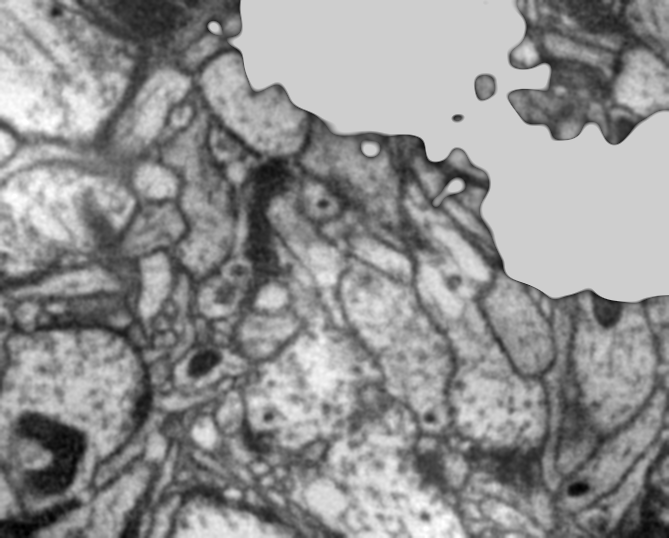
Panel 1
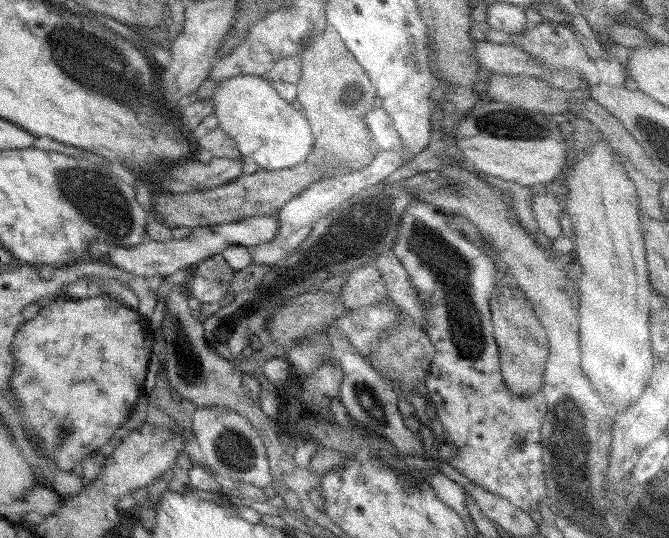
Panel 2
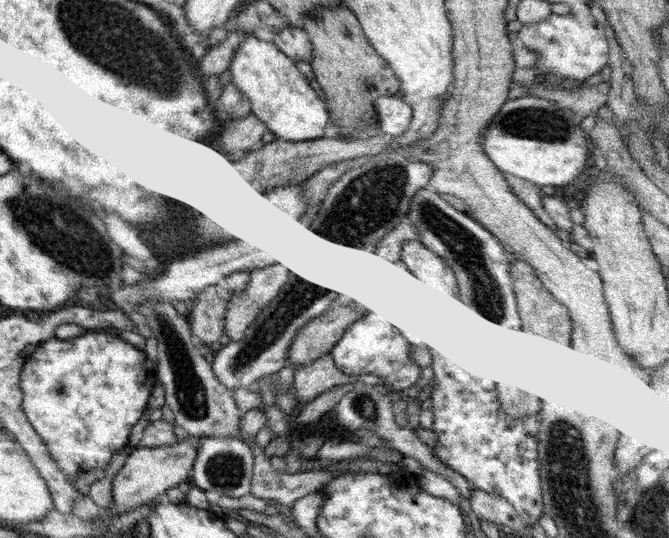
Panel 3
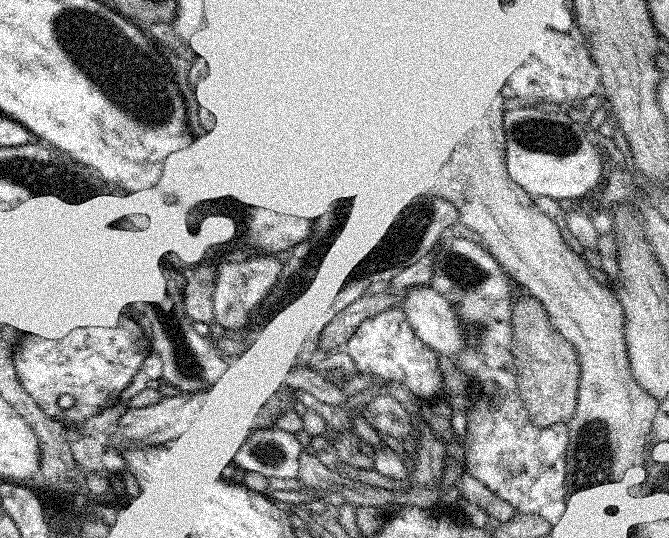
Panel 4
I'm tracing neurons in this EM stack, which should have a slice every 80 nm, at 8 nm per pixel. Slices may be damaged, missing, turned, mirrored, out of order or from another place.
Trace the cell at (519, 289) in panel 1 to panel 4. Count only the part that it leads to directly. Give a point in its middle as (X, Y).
(549, 373)

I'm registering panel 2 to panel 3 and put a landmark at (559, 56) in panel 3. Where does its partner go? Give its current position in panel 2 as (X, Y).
(533, 61)

